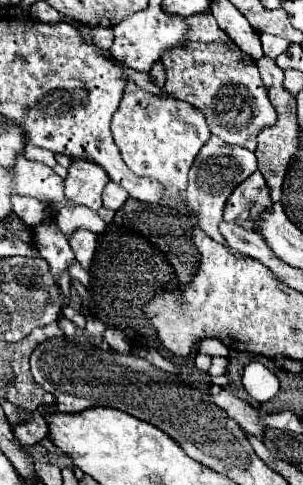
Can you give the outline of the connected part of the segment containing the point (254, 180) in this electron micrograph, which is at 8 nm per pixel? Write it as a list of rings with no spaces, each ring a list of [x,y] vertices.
[[[256,170],[230,194],[224,208],[224,222],[234,222],[246,230],[254,230],[256,218],[270,208],[270,190],[264,182],[264,176]]]

